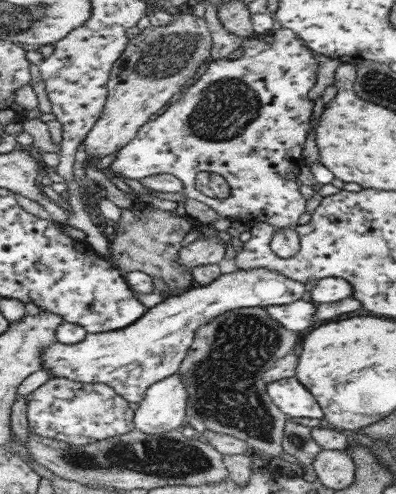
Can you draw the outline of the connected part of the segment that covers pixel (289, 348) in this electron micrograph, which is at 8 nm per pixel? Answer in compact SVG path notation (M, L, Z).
M254 307L254 308L239 308L239 310L231 310L219 318L215 318L213 322L207 324L203 328L199 328L196 332L194 343L191 345L190 353L187 354L186 359L182 364L182 368L178 371L181 373L183 382L186 384L187 392L190 396L190 401L188 402L187 414L195 418L199 418L209 431L227 434L229 436L235 436L240 440L243 440L245 443L249 443L253 453L266 454L273 457L278 457L279 454L283 454L283 433L286 429L286 423L289 421L289 416L286 415L275 403L274 400L269 396L268 393L268 384L264 379L265 373L267 373L277 360L282 360L285 356L290 355L293 352L293 346L297 345L299 340L299 332L287 330L283 327L279 321L273 319L269 312L265 311L263 307Z

